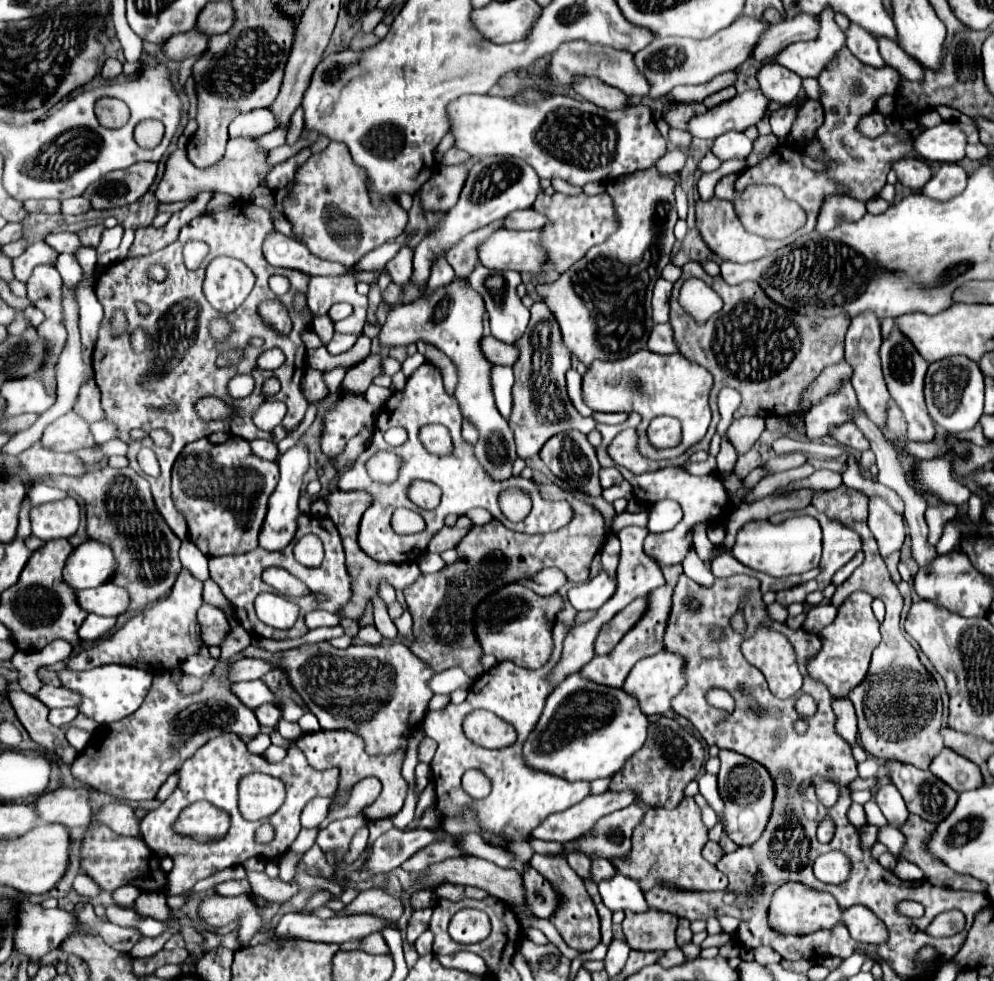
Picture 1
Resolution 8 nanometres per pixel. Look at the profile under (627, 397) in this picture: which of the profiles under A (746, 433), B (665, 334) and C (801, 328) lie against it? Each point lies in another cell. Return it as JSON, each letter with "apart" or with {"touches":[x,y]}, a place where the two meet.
{"A":"apart","B":{"touches":[660,353]},"C":{"touches":[685,451]}}

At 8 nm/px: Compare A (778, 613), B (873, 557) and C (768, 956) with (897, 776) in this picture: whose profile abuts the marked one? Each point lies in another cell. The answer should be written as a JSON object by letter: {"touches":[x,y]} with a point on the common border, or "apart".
{"A":"apart","B":{"touches":[902,761]},"C":"apart"}

